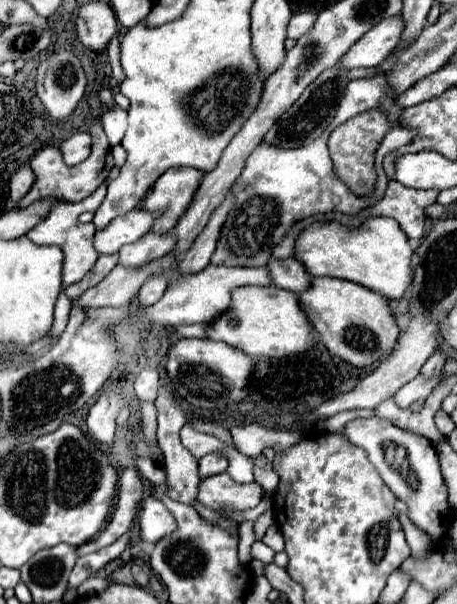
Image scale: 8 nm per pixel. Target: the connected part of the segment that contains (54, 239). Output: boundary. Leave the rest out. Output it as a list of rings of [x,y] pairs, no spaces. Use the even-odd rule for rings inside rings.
[[[104,181],[103,185],[93,193],[89,195],[87,199],[79,201],[79,203],[67,203],[67,201],[57,201],[51,211],[47,213],[47,217],[35,225],[27,237],[37,243],[37,245],[57,245],[63,249],[65,253],[65,265],[63,265],[63,285],[73,285],[77,281],[81,281],[95,265],[99,253],[95,251],[93,247],[93,233],[95,233],[95,225],[93,223],[79,223],[79,215],[85,213],[85,211],[95,211],[99,209],[97,203],[101,203],[105,199],[105,191],[107,191],[108,182]]]

